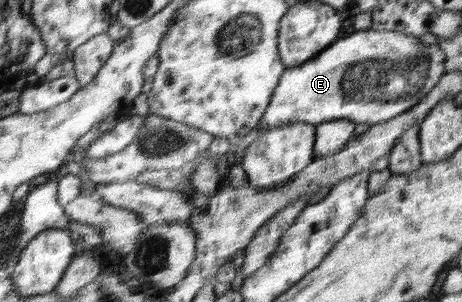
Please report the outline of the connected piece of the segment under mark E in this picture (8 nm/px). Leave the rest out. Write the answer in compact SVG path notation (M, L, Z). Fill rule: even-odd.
M356 31L329 48L315 60L282 75L259 123L260 132L293 123L317 127L338 120L370 126L390 122L418 105L446 74L446 55L439 45L423 44L402 32Z

